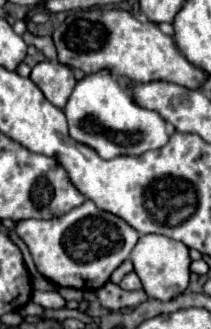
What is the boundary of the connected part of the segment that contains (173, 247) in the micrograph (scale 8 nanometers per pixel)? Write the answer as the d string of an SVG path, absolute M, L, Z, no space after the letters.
M160 234L142 236L138 244L134 246L130 260L134 264L134 272L142 280L142 286L148 298L172 300L174 296L182 294L190 282L190 262L192 260L188 256L188 246L168 236L160 236Z

